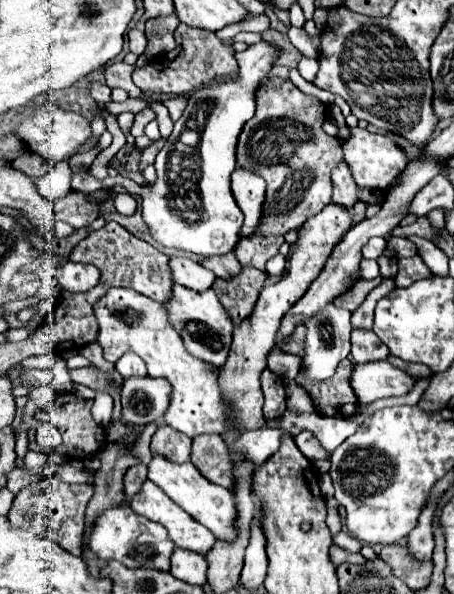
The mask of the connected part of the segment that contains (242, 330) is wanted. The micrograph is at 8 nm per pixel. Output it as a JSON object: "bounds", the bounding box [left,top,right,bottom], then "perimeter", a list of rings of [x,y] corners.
{"bounds":[219,202,353,452],"perimeter":[[[335,202],[327,204],[319,214],[309,218],[299,228],[299,238],[291,246],[285,272],[265,282],[253,314],[233,330],[233,344],[229,350],[229,358],[225,366],[219,370],[219,386],[227,416],[227,430],[223,432],[223,440],[227,442],[229,452],[231,452],[231,442],[235,442],[235,438],[239,438],[243,430],[257,430],[259,426],[265,424],[261,410],[263,394],[259,386],[259,376],[267,366],[267,354],[275,346],[275,332],[279,330],[279,322],[285,316],[285,312],[307,292],[309,284],[319,276],[333,246],[343,238],[343,234],[351,228],[351,224],[353,216],[349,214],[349,210],[343,206],[335,206]]]}

